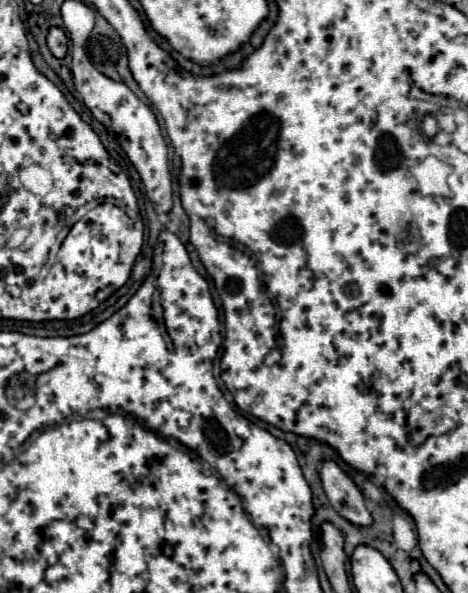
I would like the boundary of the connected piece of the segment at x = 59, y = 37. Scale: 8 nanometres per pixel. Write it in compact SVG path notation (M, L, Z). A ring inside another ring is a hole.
M52 27L48 31L46 39L48 39L48 47L50 47L52 55L62 59L66 55L66 51L68 51L68 37L66 37L66 33L62 29L58 29L58 27Z

